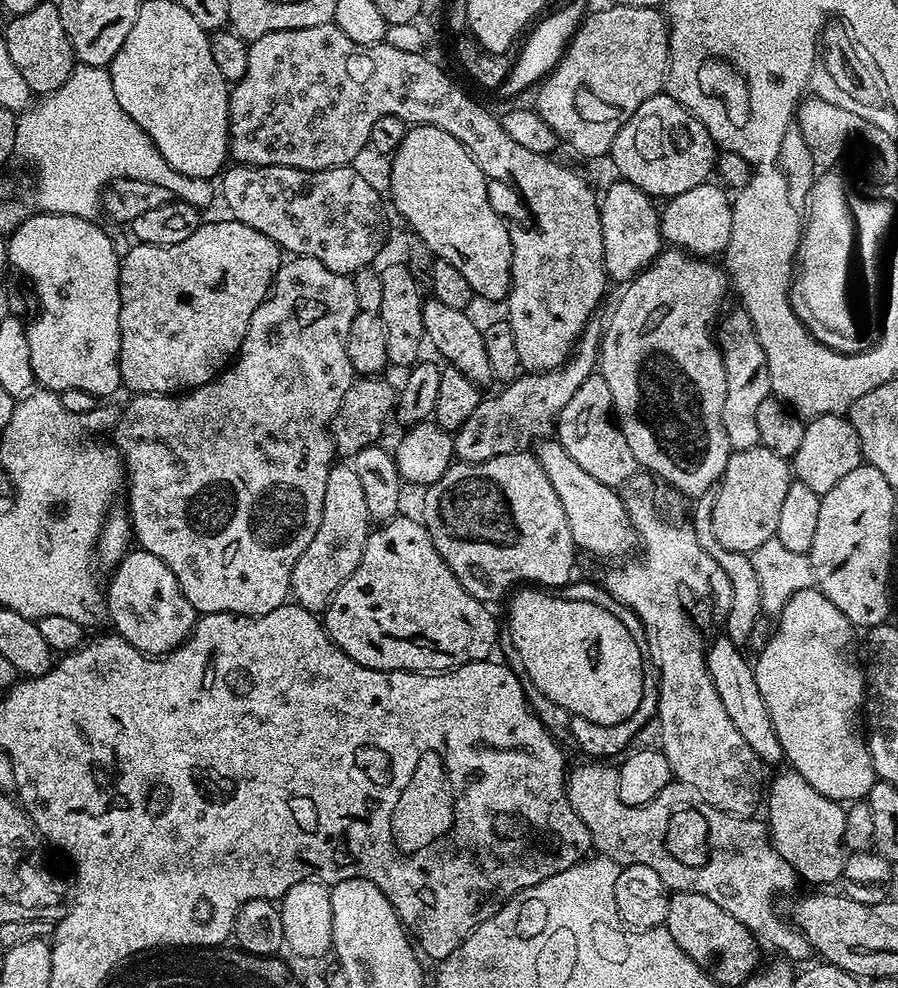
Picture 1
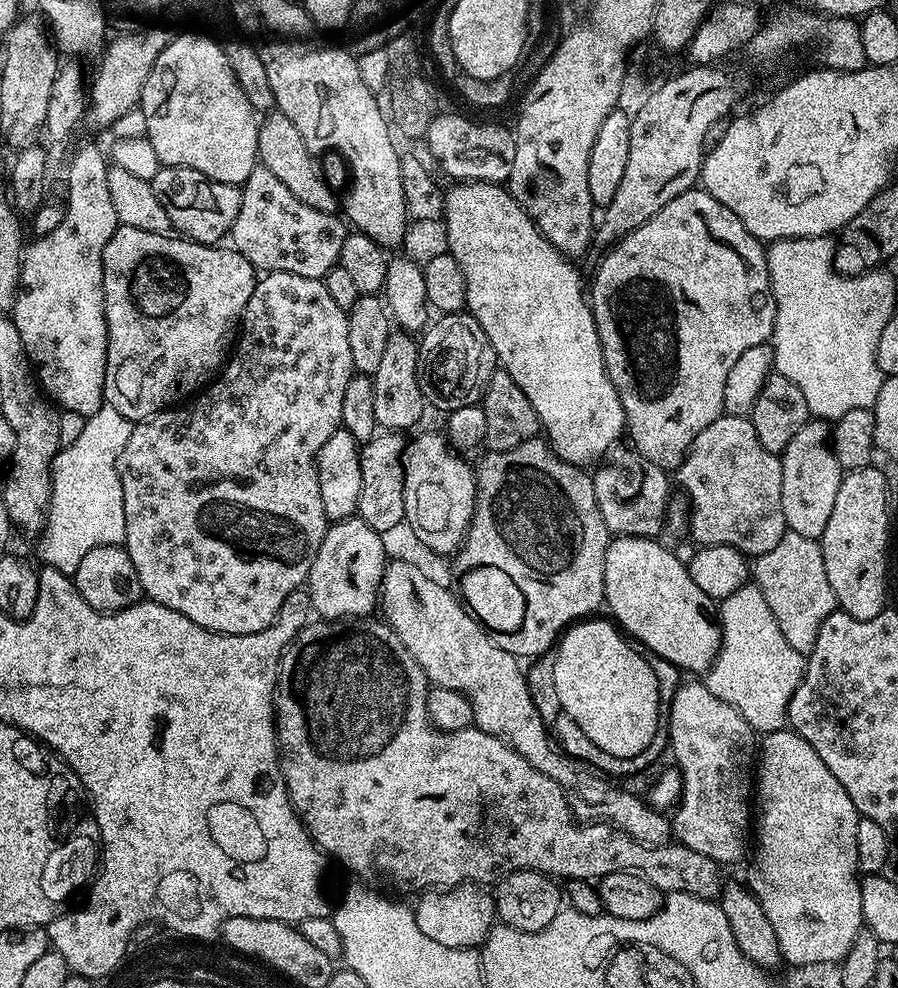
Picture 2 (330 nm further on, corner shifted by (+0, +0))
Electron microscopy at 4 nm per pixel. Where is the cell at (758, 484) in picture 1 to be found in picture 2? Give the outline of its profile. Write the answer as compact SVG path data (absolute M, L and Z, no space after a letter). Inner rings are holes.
M725 414L719 416L714 422L710 422L710 426L706 426L706 430L702 430L702 434L698 434L698 438L694 438L694 442L689 446L688 452L684 455L684 460L678 469L678 475L680 475L680 484L684 487L683 495L690 505L690 533L692 532L693 536L691 539L697 545L721 544L722 546L732 546L749 558L757 558L766 554L767 551L773 550L774 546L783 538L786 529L784 515L782 514L782 466L780 465L780 458L777 453L766 450L766 446L762 446L762 442L758 442L758 434L747 415L732 416Z

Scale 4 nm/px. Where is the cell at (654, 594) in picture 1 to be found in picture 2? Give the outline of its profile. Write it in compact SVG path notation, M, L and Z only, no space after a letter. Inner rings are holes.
M702 682L681 683L672 703L666 708L666 727L670 741L670 756L680 770L684 792L675 805L670 828L675 839L698 854L716 861L721 866L732 864L750 852L750 829L754 824L754 753L758 740L751 726L734 710L732 704L722 702Z

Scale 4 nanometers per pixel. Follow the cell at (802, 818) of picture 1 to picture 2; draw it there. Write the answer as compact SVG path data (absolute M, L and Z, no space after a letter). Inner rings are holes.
M787 727L779 728L776 732L769 732L759 741L758 763L754 768L754 808L758 813L758 823L754 828L754 855L751 857L752 865L748 868L747 887L751 888L753 894L758 898L762 910L766 910L766 918L770 918L770 926L774 926L774 934L778 936L778 946L780 955L785 961L792 964L832 964L839 965L844 955L854 946L854 938L864 928L862 918L862 894L860 893L860 880L858 879L858 869L856 859L858 858L858 822L862 818L856 811L854 802L850 802L850 794L846 794L846 789L842 787L842 782L830 774L826 762L814 754L814 746L806 742L796 732Z

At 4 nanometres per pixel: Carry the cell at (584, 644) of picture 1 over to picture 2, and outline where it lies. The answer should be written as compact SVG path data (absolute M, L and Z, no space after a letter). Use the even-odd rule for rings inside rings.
M585 618L579 622L573 623L571 627L559 637L558 643L555 645L554 686L558 689L560 711L563 715L574 718L574 722L578 722L578 727L586 734L586 738L590 738L590 742L594 742L594 746L598 746L598 750L610 754L613 758L622 758L626 762L632 762L635 761L636 757L642 756L648 751L648 747L654 738L654 734L662 727L662 705L658 698L658 678L654 678L654 670L650 670L650 662L646 662L644 652L641 651L639 647L633 646L629 643L626 639L625 633L621 631L611 619L596 619L597 618Z

